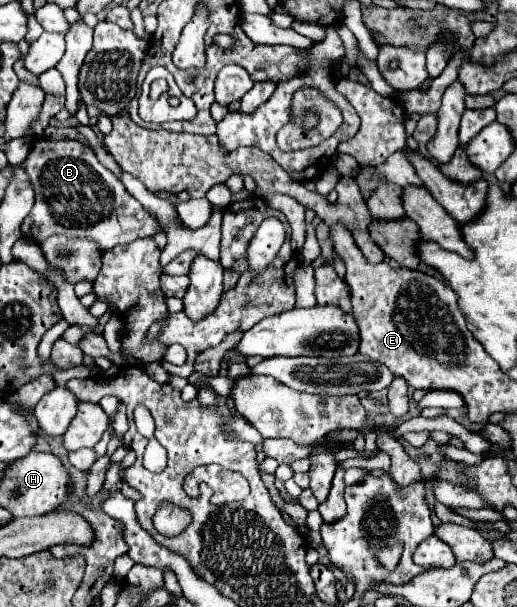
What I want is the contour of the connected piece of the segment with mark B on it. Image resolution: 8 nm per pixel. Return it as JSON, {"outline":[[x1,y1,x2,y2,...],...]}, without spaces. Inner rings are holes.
{"outline":[[35,140,25,168,35,188,35,208,21,224,21,232,29,240,45,240,51,234,91,236,99,242,101,250,107,250,165,232,157,218,123,188,119,178,89,148,75,140]]}

